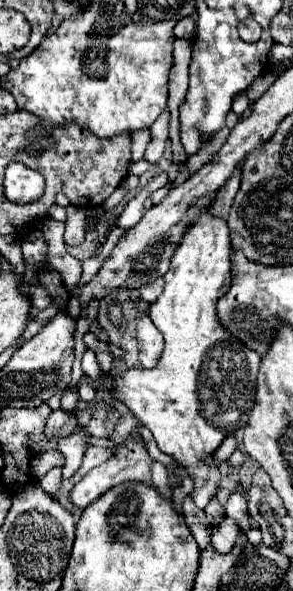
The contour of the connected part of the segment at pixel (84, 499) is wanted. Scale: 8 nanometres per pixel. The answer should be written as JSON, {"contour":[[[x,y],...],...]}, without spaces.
{"contour":[[[132,437],[132,439],[124,441],[124,443],[120,443],[118,449],[114,449],[114,459],[108,459],[106,463],[90,469],[88,475],[82,477],[82,479],[74,485],[74,489],[72,489],[72,493],[70,493],[70,499],[72,499],[74,505],[78,505],[78,507],[84,509],[84,507],[88,507],[92,501],[96,501],[104,491],[108,491],[110,487],[120,485],[120,483],[124,483],[124,481],[150,483],[150,465],[152,465],[152,459],[150,459],[146,447]]]}

